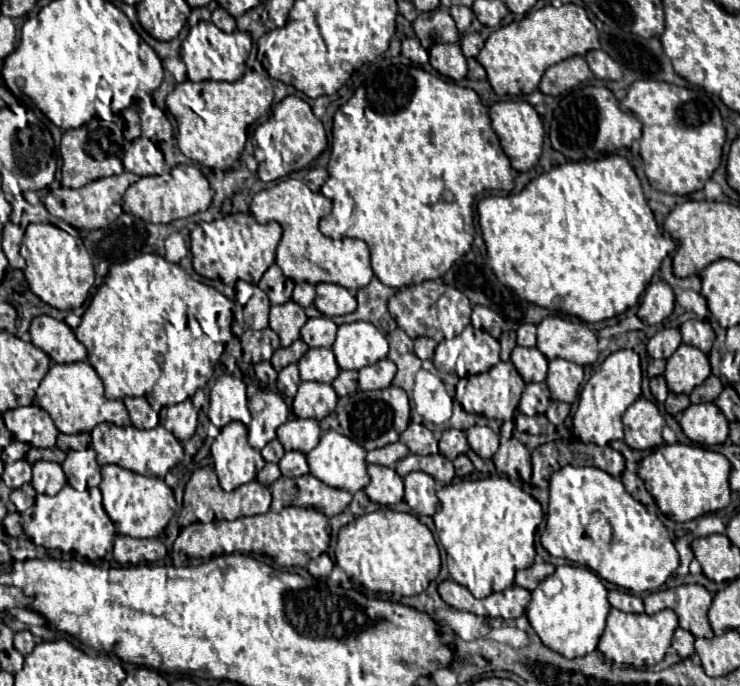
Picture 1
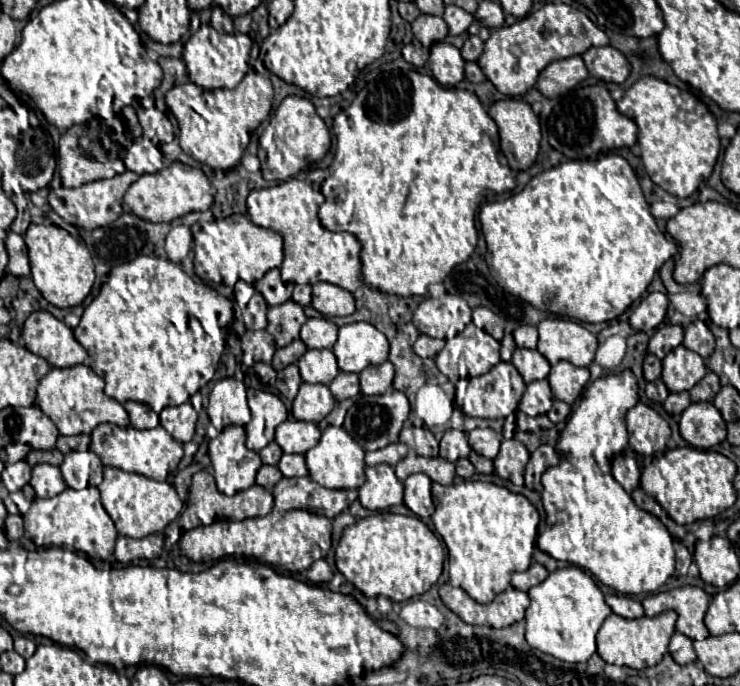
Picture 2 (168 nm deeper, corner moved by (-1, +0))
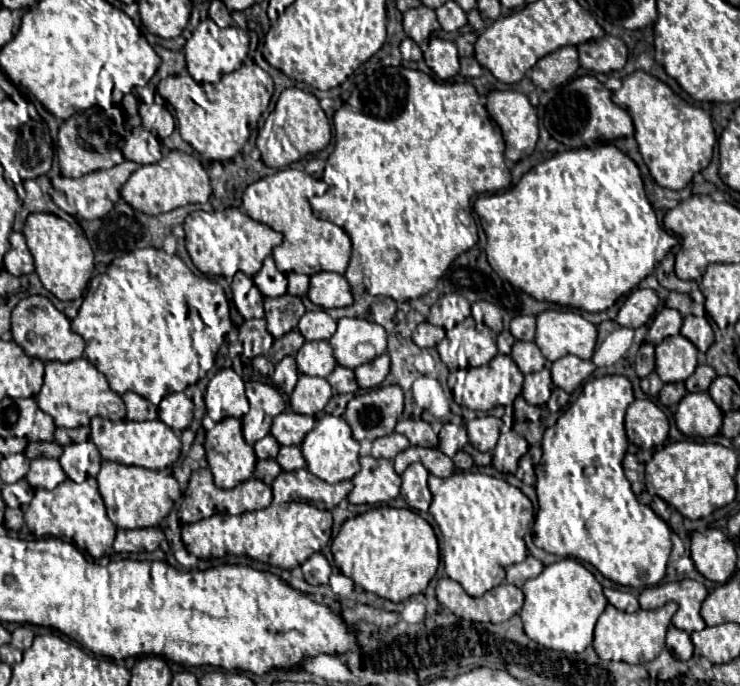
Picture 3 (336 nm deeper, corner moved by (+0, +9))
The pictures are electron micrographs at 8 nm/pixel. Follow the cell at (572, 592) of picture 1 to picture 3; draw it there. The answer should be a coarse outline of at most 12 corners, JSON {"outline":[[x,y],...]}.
{"outline":[[579,560],[523,584],[531,640],[559,652],[591,646],[607,600]]}

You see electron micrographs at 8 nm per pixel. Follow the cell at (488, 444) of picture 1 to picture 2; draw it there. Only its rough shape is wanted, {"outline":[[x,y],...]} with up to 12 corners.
{"outline":[[472,429],[470,447],[486,459],[498,455],[502,435],[494,429]]}

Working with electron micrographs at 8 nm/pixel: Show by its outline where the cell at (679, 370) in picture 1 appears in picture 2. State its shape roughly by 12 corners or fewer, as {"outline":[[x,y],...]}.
{"outline":[[678,345],[662,359],[660,379],[672,393],[706,375],[704,359]]}

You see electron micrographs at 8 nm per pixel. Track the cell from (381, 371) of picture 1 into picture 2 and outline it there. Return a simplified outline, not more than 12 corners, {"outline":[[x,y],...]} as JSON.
{"outline":[[370,365],[360,373],[364,395],[392,389],[394,365]]}

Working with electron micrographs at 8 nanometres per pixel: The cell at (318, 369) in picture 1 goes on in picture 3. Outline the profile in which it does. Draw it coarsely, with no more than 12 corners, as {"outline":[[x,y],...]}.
{"outline":[[327,340],[305,342],[299,372],[327,378],[337,366]]}

